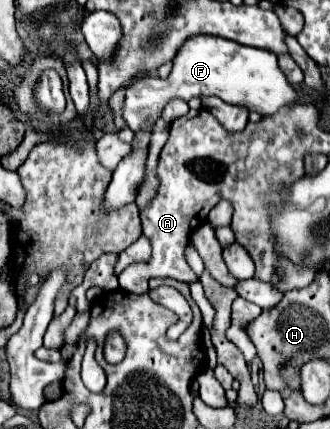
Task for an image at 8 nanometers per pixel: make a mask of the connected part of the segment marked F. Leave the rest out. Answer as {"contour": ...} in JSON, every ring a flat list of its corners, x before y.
{"contour":[[189,38,181,48,181,54,173,60,169,78,161,80,157,76,147,76,127,88,123,118,127,126,137,132,147,124,155,124,167,102,175,98,189,102,199,94,219,96,229,104,243,106,261,116,273,116,283,106,297,104,303,98,303,94,299,94,281,72,273,52,229,42,225,38]]}

